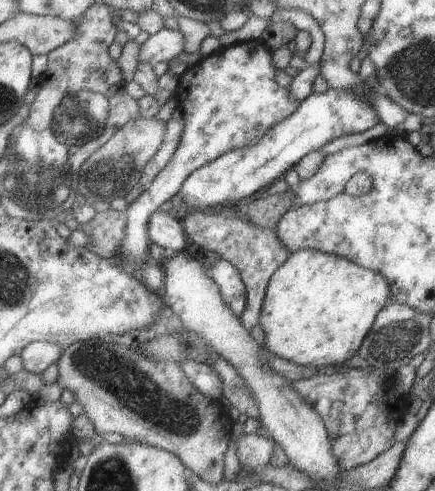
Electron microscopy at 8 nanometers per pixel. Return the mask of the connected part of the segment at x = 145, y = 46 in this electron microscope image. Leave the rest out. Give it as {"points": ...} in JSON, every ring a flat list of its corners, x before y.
{"points":[[162,27,139,46,137,62,154,66,156,62,169,61,182,52,183,44,180,31]]}

